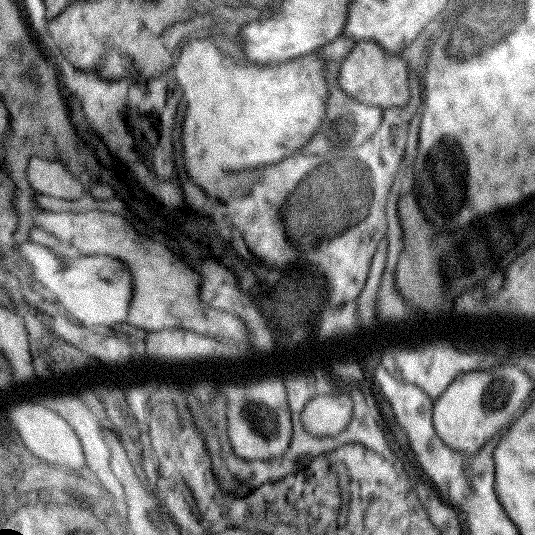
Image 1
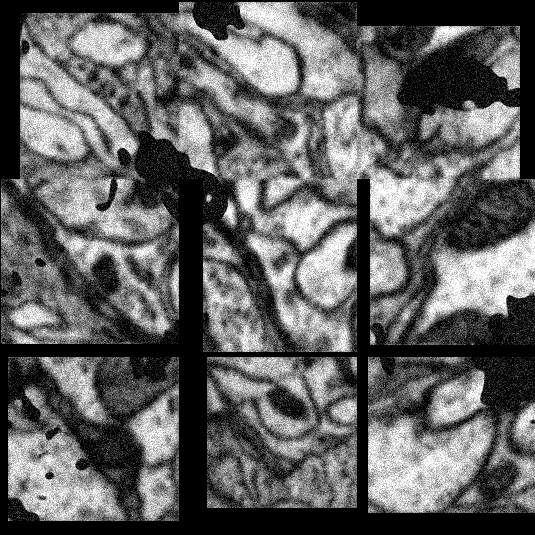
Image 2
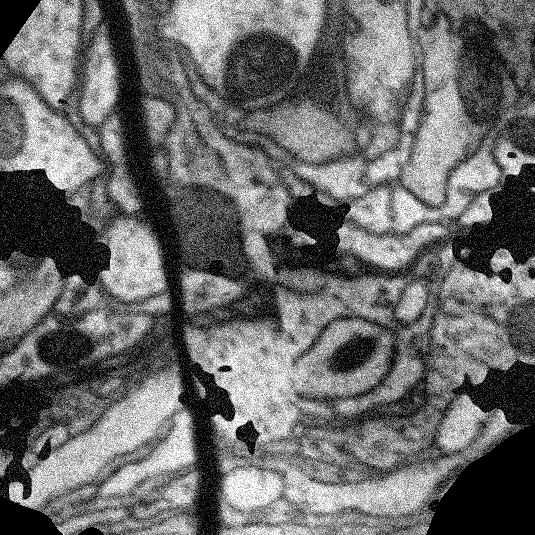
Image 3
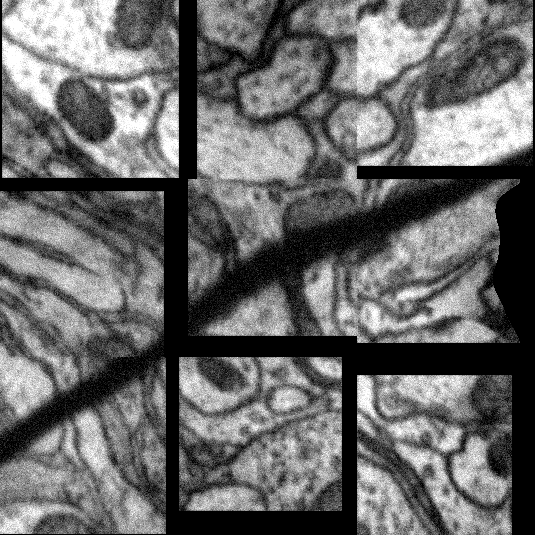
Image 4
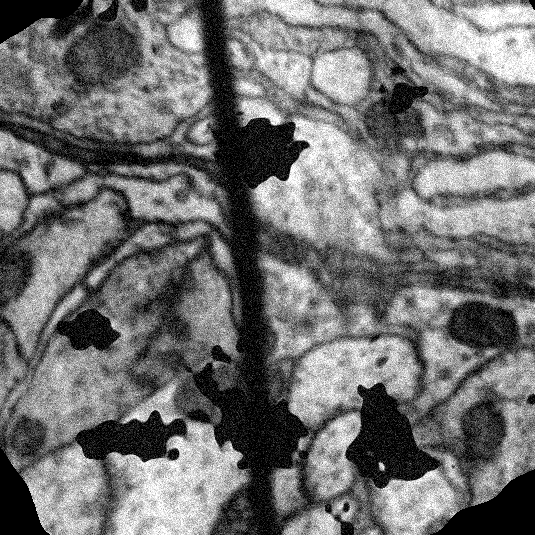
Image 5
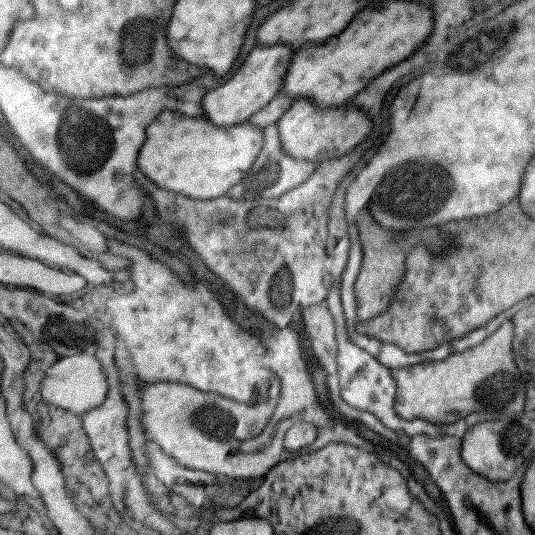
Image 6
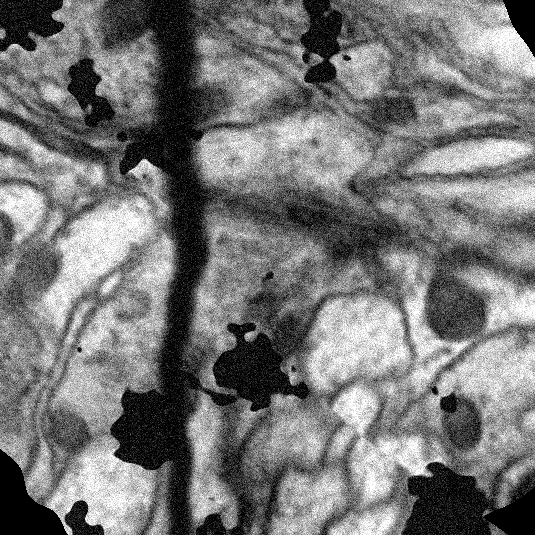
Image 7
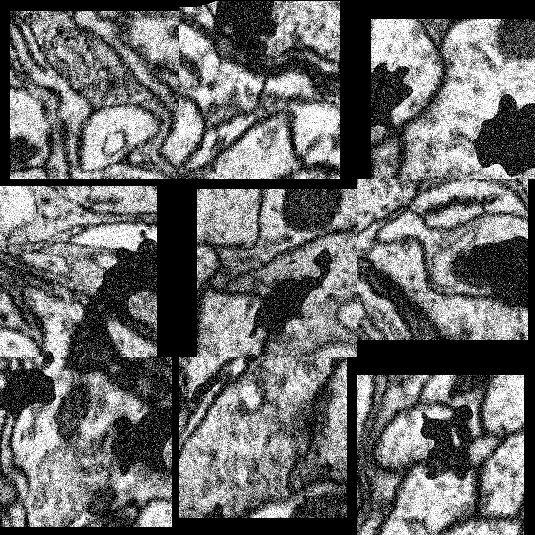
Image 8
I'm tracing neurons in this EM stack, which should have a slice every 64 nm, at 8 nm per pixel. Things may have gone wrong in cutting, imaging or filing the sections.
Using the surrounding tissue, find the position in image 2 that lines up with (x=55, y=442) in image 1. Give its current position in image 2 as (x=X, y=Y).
(x=67, y=144)

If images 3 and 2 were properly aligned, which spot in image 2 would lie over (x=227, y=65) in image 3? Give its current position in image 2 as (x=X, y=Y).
(x=433, y=327)

